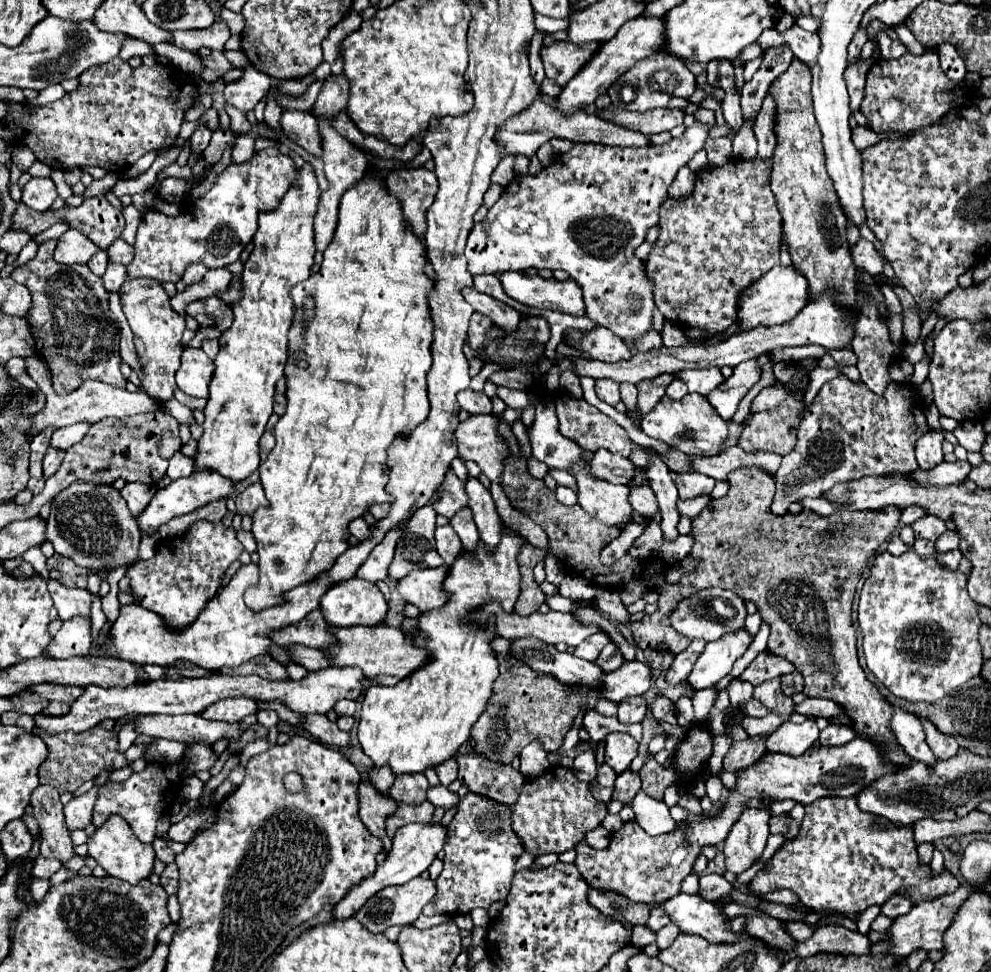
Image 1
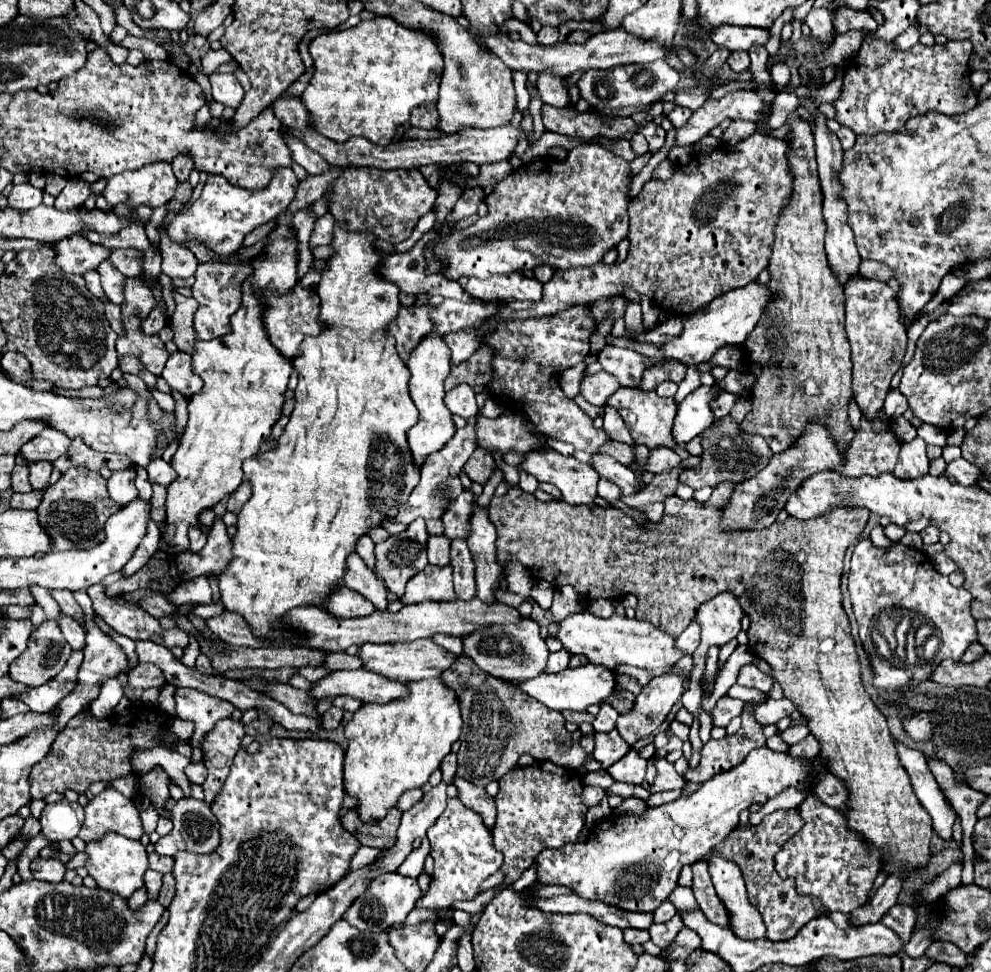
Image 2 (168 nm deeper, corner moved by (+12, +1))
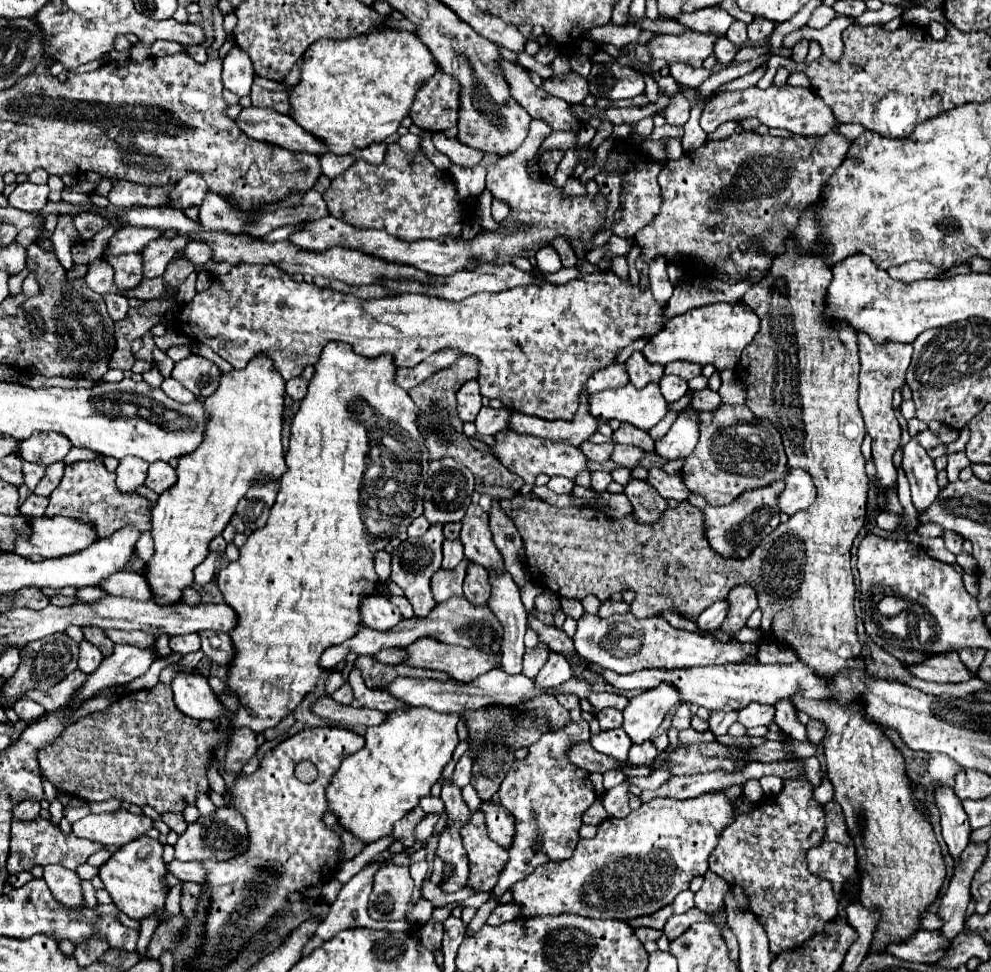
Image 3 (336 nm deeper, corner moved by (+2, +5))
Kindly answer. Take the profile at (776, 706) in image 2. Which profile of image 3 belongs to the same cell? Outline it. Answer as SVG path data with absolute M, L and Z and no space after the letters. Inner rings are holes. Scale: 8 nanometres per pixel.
M754 701L752 705L746 705L744 709L738 711L738 723L742 723L744 727L772 725L774 713L776 713L776 709L772 705L760 705Z

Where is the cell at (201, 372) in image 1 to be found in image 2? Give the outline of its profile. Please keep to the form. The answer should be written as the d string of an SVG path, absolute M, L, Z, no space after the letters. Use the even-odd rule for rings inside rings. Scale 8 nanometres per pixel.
M176 351L174 355L170 355L162 377L172 389L178 389L186 397L192 397L202 389L202 379L192 369L192 357L184 351Z

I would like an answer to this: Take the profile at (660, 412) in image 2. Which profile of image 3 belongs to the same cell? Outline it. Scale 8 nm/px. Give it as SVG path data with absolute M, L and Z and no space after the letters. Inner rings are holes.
M628 383L618 389L590 395L590 413L600 423L618 419L650 431L658 421L666 417L668 403L660 393L658 383L648 383L642 389L636 389L632 383Z

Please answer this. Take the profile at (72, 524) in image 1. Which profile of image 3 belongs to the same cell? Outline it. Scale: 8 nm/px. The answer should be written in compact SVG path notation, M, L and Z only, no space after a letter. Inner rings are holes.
M102 459L76 461L72 465L66 465L60 485L50 495L46 515L64 515L64 517L88 519L88 521L92 521L96 535L100 539L110 537L114 531L118 531L124 525L134 525L140 531L146 531L150 527L148 501L144 497L140 497L138 493L118 491L114 485L114 473L110 473L104 467Z

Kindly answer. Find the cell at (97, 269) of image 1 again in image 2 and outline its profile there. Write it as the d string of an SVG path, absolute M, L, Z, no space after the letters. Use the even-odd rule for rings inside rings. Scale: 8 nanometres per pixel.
M96 271L86 273L84 279L86 279L86 287L88 287L88 291L90 291L94 297L98 297L100 301L108 301L108 297L104 295L104 291L102 291L102 287L100 287L100 275L98 275Z

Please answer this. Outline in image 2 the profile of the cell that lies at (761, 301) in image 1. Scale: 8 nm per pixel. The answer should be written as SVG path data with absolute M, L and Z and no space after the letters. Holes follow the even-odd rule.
M754 281L754 283L750 283L742 289L734 289L730 293L724 293L722 297L716 297L710 305L698 309L692 315L686 315L682 319L682 327L684 327L682 333L678 337L674 337L672 341L664 343L662 347L658 347L654 343L638 343L638 341L632 341L628 337L616 339L614 345L634 349L640 355L650 357L650 359L674 359L674 361L680 361L680 363L690 365L690 367L696 367L700 363L710 363L712 355L720 347L724 347L724 345L744 345L746 337L752 333L752 329L758 323L764 307L768 305L770 297L772 297L772 293L768 291L768 287Z

